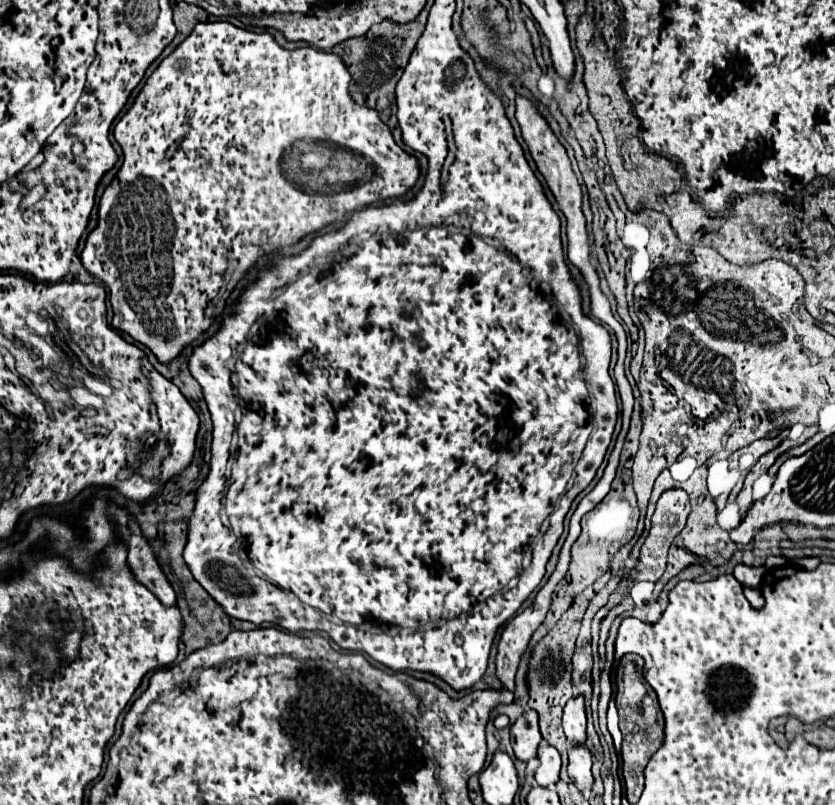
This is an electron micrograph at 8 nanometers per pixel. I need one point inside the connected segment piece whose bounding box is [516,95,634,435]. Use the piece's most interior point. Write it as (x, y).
(551, 159)

